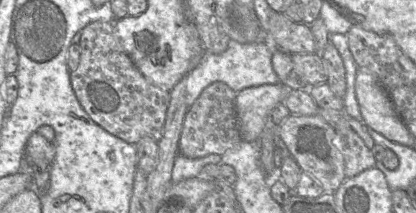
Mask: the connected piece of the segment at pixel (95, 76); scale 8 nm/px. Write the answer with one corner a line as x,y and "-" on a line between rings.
91,22
81,30
79,45
80,62
78,67
71,71
70,79
75,95
85,112
108,133
129,144
135,145
144,137
159,141
170,102
170,91
162,90
151,84
135,67
122,47
114,22

